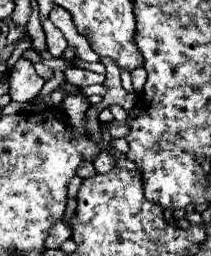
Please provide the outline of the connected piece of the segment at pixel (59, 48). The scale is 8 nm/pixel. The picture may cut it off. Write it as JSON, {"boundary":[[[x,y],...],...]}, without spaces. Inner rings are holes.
{"boundary":[[[49,19],[43,21],[43,31],[45,31],[45,37],[47,37],[47,51],[53,57],[61,57],[67,49],[67,41],[65,41],[63,33]]]}

